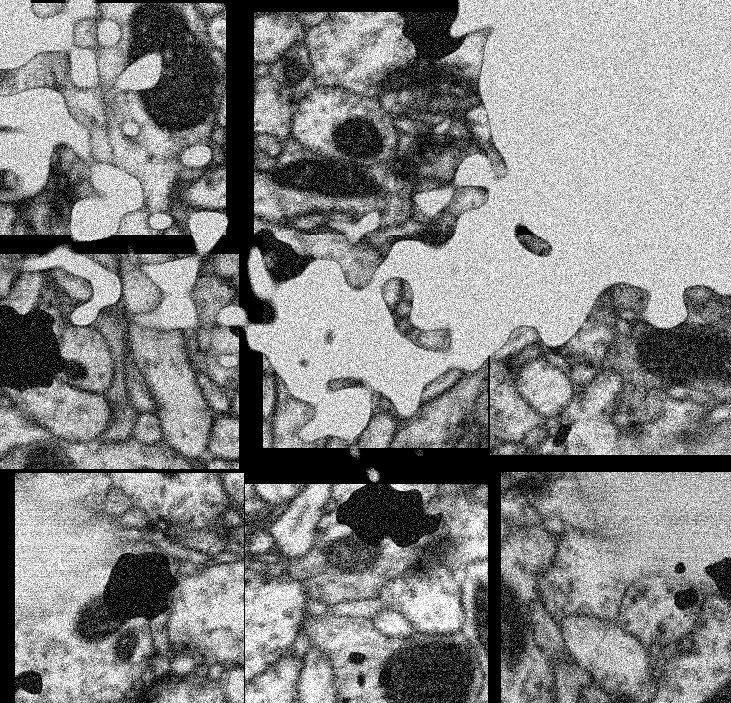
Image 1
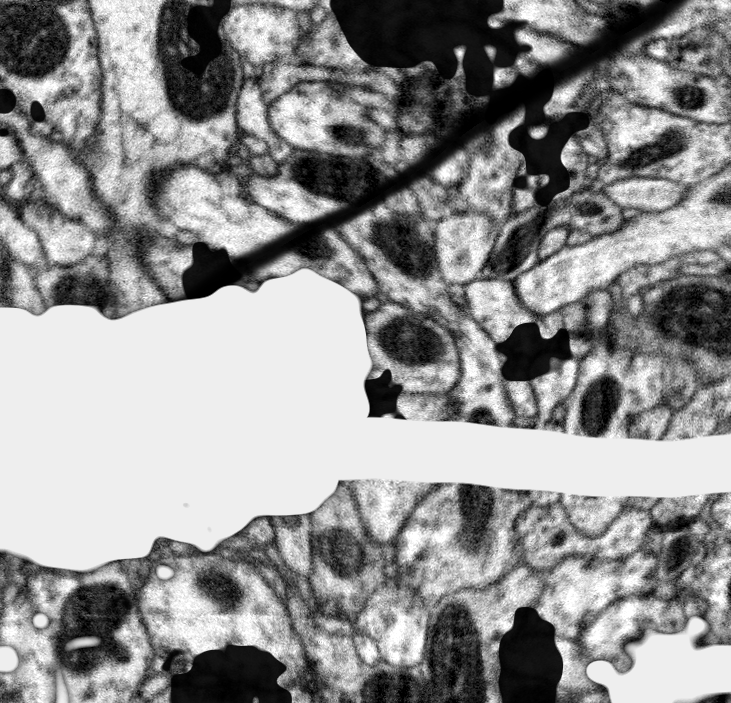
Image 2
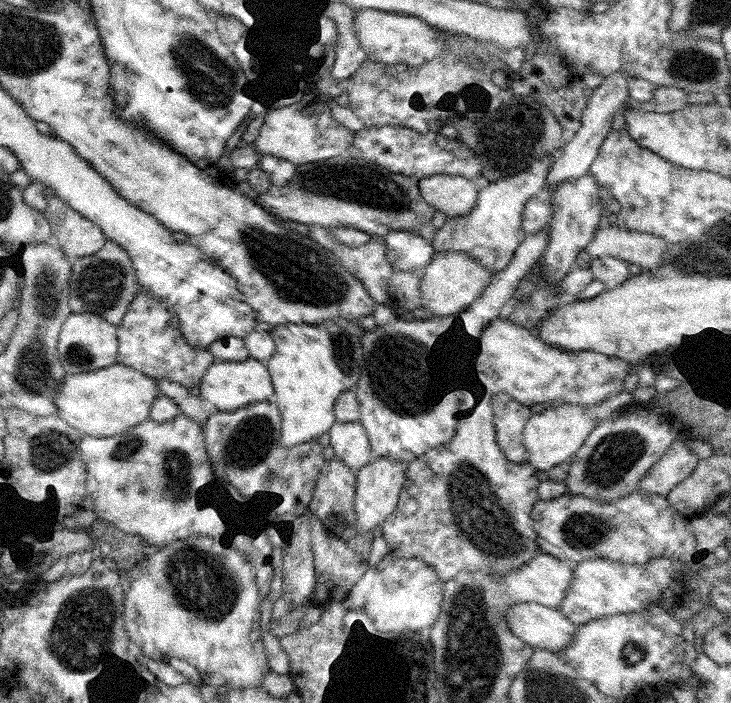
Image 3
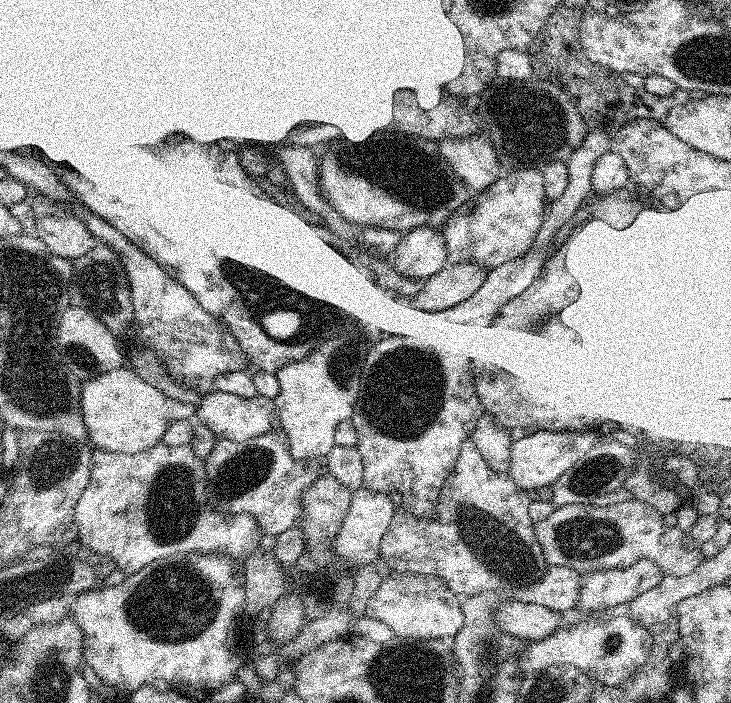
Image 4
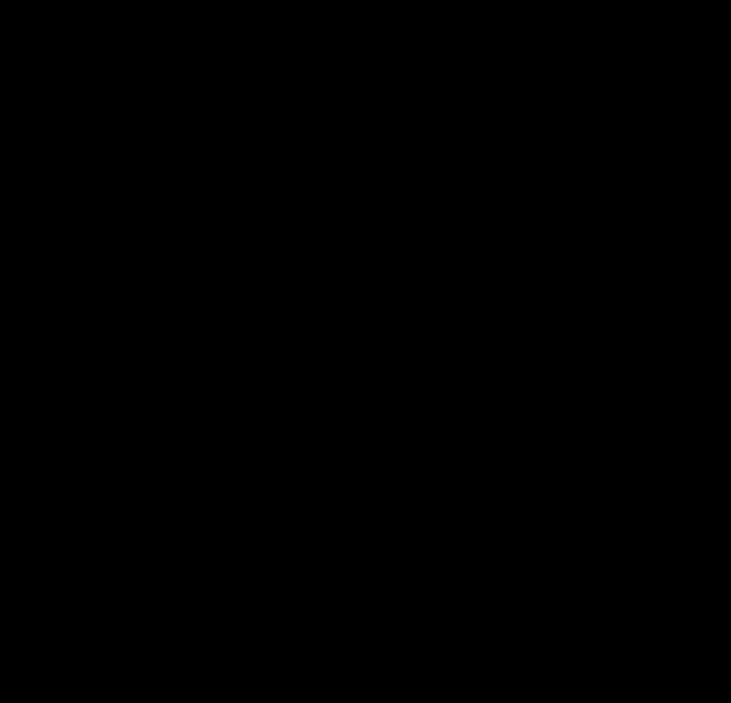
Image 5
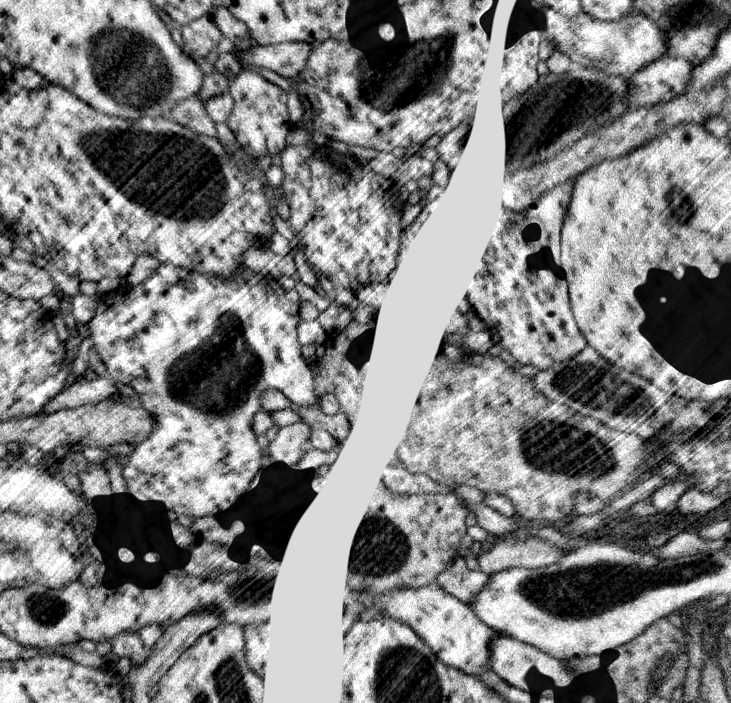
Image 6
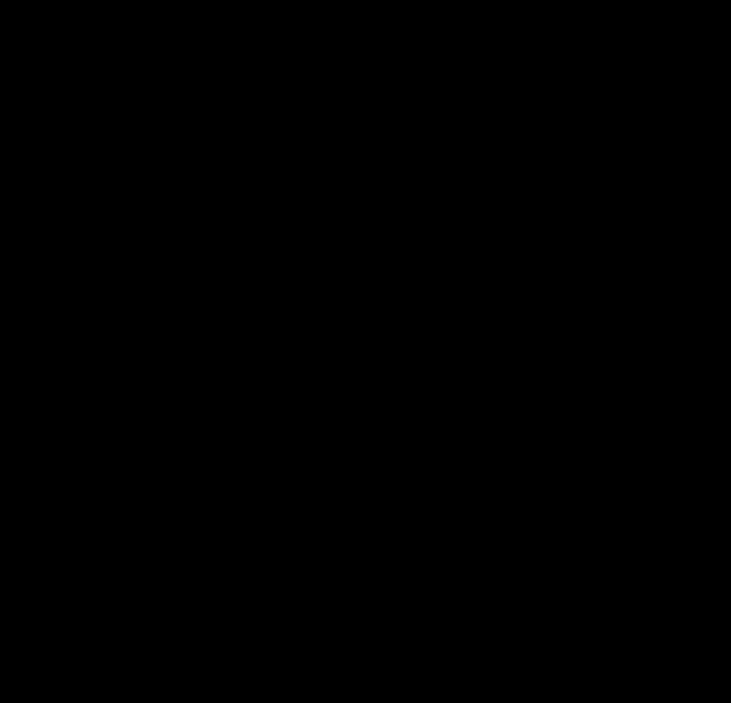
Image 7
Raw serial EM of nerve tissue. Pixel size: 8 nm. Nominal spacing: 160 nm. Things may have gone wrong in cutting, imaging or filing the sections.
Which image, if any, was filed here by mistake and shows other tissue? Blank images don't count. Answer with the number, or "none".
6

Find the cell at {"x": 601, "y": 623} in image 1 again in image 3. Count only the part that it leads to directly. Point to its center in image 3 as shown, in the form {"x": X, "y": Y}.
{"x": 542, "y": 629}

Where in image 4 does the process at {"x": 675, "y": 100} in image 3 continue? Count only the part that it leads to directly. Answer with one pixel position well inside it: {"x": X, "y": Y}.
{"x": 601, "y": 98}

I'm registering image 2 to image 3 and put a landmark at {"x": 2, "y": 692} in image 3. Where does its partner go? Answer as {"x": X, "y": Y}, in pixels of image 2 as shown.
{"x": 3, "y": 702}

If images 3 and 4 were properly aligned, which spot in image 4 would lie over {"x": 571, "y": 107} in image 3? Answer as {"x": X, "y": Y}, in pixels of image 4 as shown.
{"x": 594, "y": 94}

